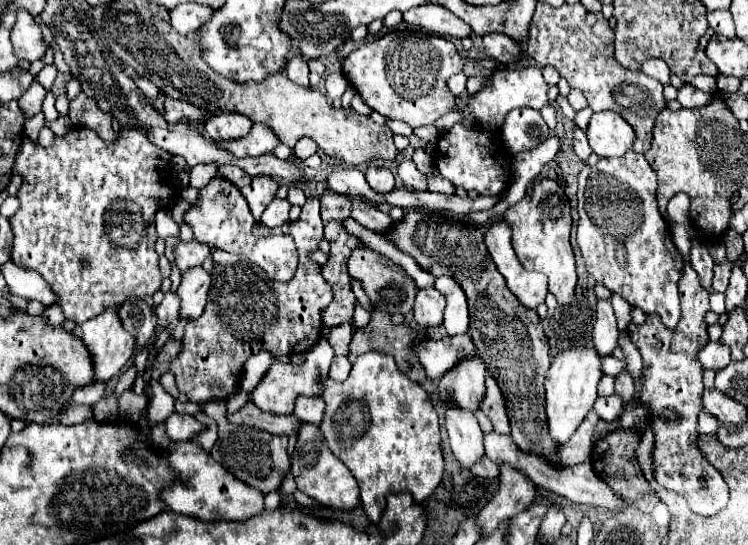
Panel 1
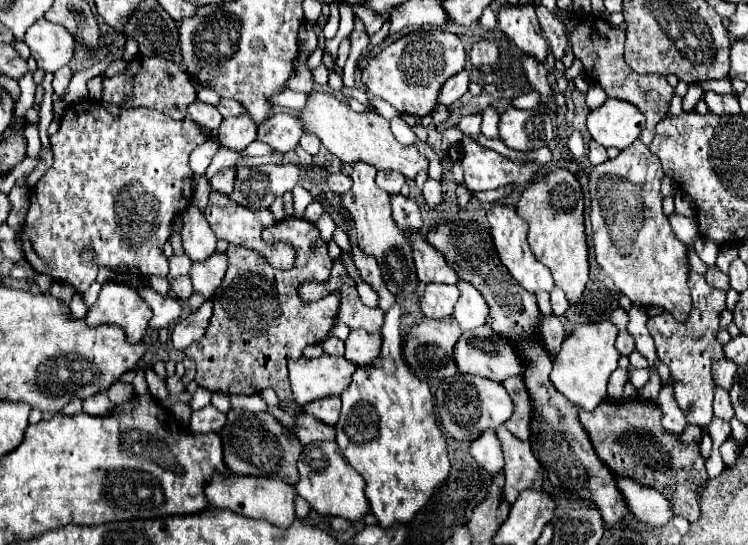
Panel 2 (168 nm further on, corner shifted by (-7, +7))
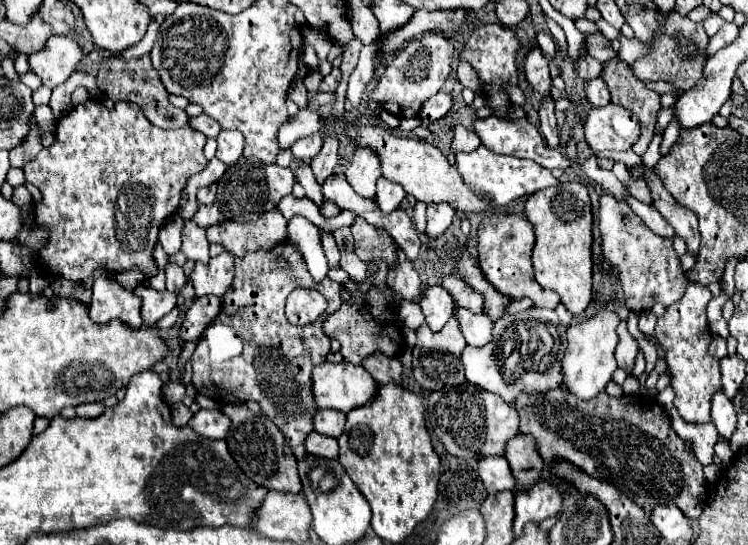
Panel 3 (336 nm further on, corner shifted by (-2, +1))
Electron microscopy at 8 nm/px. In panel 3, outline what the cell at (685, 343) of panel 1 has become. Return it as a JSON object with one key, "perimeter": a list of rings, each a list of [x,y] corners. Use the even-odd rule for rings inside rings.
{"perimeter":[[[689,283],[687,291],[685,291],[685,297],[667,307],[665,315],[659,317],[657,321],[657,327],[655,327],[655,337],[659,339],[663,351],[665,351],[665,359],[667,359],[667,365],[669,365],[669,373],[671,373],[671,387],[675,391],[675,409],[679,411],[679,415],[687,421],[687,423],[707,423],[709,421],[709,415],[711,415],[711,399],[717,391],[721,391],[721,373],[719,373],[719,361],[715,357],[711,357],[707,353],[707,347],[713,339],[709,327],[707,327],[707,317],[705,317],[705,307],[707,307],[707,301],[711,299],[711,291],[699,283]]]}

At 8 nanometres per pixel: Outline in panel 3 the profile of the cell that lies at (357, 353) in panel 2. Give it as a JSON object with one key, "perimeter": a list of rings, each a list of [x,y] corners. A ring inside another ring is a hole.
{"perimeter":[[[373,353],[371,357],[367,357],[365,361],[363,361],[363,367],[371,373],[371,377],[375,379],[375,381],[379,381],[381,385],[385,385],[385,383],[389,383],[389,381],[393,381],[393,383],[397,383],[397,385],[401,385],[403,381],[401,381],[401,371],[403,371],[403,367],[401,367],[401,361],[397,359],[397,357],[387,357],[387,355],[383,355],[383,353]]]}

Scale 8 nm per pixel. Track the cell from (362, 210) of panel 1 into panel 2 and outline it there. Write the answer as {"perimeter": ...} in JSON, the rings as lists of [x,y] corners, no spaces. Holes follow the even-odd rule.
{"perimeter":[[[422,233],[408,235],[408,243],[412,243],[412,257],[418,269],[418,279],[424,283],[450,283],[456,285],[460,279],[456,271],[444,261],[442,253],[428,245]]]}

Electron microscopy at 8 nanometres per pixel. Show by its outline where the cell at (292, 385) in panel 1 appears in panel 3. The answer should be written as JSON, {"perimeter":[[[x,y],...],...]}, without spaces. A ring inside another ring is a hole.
{"perimeter":[[[325,361],[313,369],[313,395],[319,409],[349,413],[355,407],[371,403],[375,393],[377,381],[361,365]]]}

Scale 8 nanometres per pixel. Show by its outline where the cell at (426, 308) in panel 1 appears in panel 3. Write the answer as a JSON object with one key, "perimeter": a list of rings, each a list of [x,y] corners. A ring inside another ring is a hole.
{"perimeter":[[[435,285],[435,287],[429,287],[425,289],[425,297],[423,301],[419,303],[421,309],[423,309],[423,315],[427,319],[427,325],[433,329],[433,331],[439,331],[443,329],[443,325],[449,321],[449,317],[453,315],[453,297],[449,295],[449,291],[445,291],[443,287]]]}

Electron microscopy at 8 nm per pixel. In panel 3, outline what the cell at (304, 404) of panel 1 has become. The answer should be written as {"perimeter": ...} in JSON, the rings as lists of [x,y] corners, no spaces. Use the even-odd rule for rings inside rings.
{"perimeter":[[[321,409],[315,415],[315,431],[327,437],[341,437],[345,429],[345,413],[335,409]]]}

